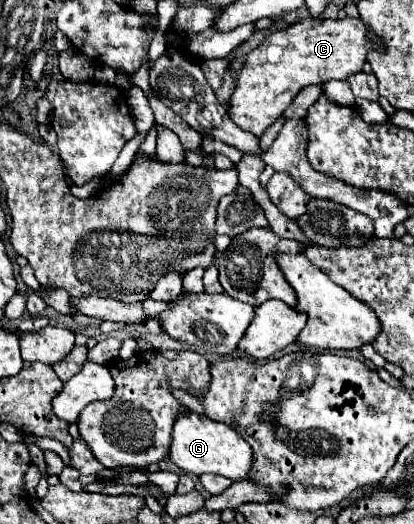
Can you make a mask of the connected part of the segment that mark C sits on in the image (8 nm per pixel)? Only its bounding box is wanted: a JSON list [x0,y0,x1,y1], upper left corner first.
[230,17,376,137]

